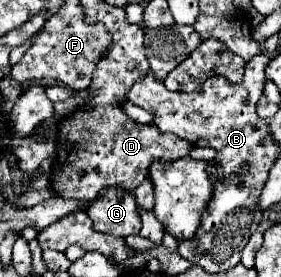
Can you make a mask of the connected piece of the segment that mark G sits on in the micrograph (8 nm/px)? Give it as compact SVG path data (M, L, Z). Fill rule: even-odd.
M105 190L99 200L95 200L87 214L91 216L95 228L99 232L111 234L111 236L131 236L139 234L141 220L137 212L135 196L121 190Z

